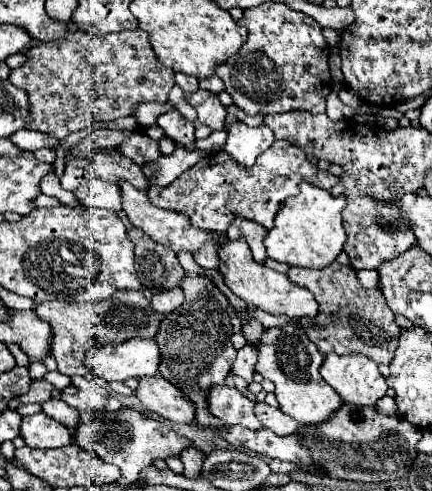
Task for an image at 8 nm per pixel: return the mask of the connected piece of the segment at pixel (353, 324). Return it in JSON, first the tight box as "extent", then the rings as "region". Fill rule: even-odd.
{"extent":[287,261,401,365],"region":[[[333,261],[325,269],[301,269],[291,267],[287,277],[313,293],[319,303],[319,313],[313,323],[321,325],[321,329],[311,329],[309,319],[301,319],[305,333],[311,341],[315,341],[321,353],[337,353],[337,355],[353,355],[361,353],[373,359],[377,365],[389,365],[393,361],[393,353],[397,349],[397,341],[401,335],[401,327],[395,323],[393,311],[385,305],[385,295],[379,289],[365,289],[359,279],[357,271],[351,265],[341,265]]]}

